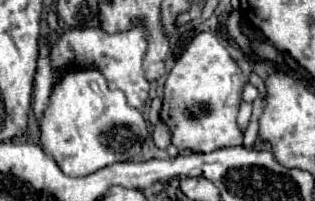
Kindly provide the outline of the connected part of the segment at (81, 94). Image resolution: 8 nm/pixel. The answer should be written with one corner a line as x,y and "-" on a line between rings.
81,69
63,73
53,83
51,101
41,127
41,145
53,155
65,175
89,175
117,161
133,159
147,137
147,125
141,111
127,105
121,91
111,91
99,69

